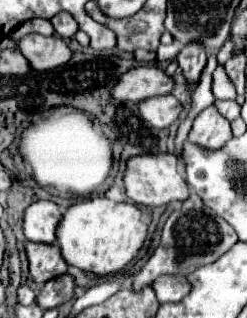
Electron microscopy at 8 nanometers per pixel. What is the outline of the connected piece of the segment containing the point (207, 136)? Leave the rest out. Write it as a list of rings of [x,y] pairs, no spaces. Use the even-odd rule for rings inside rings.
[[[215,105],[203,109],[189,131],[189,141],[207,149],[221,149],[231,137],[229,121],[217,113]]]

